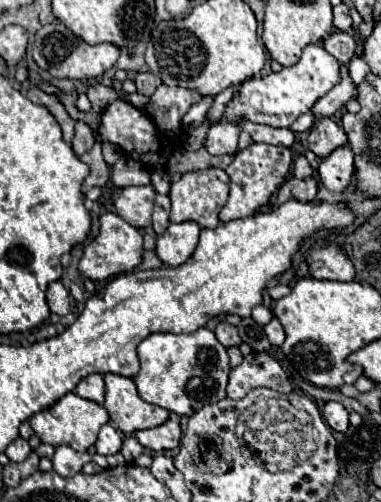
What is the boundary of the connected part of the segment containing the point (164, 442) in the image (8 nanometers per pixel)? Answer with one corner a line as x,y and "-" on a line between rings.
170,418
156,428
138,430
134,436
138,438
138,442
144,448
148,448
152,452
164,452
164,450
172,450
180,444
182,430
180,430
180,422
176,418

